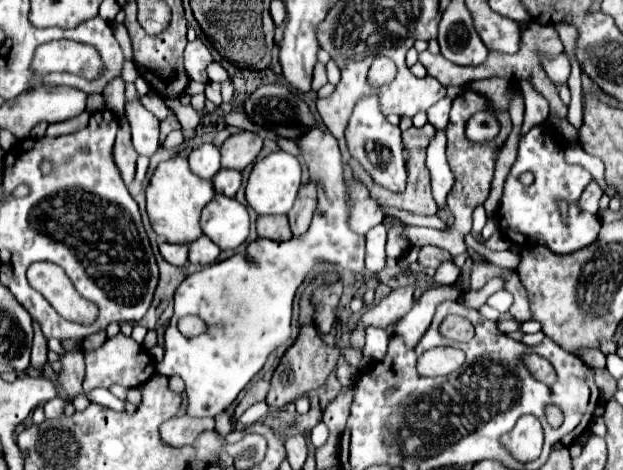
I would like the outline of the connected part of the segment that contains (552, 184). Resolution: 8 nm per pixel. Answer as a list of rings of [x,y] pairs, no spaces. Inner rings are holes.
[[[533,126],[525,138],[519,140],[519,150],[517,150],[517,160],[511,168],[511,176],[507,176],[505,186],[503,186],[503,196],[501,204],[497,208],[497,222],[503,234],[509,238],[509,242],[525,248],[525,246],[535,246],[541,244],[555,254],[569,254],[579,248],[589,246],[595,242],[601,222],[597,216],[581,212],[575,204],[587,188],[587,184],[593,182],[593,176],[581,168],[567,164],[565,160],[565,148],[559,142],[557,134],[549,134],[543,126]],[[523,172],[533,172],[535,182],[531,186],[523,186],[519,182],[519,174]],[[555,198],[565,198],[569,200],[569,214],[561,216],[559,208],[555,204]]]

